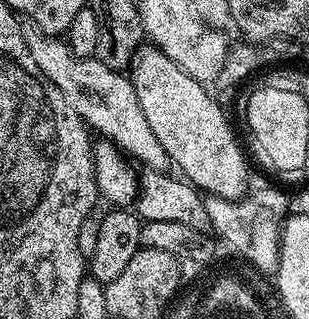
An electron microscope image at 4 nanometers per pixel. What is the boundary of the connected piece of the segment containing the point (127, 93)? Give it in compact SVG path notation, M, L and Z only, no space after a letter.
M31 30L26 33L26 37L29 54L33 54L33 62L37 62L41 74L45 74L45 78L49 82L53 82L53 86L57 86L57 90L61 90L65 102L69 102L69 106L73 106L73 110L92 133L100 132L98 135L102 139L110 140L120 153L126 154L128 157L131 155L137 163L144 164L142 166L144 169L153 172L168 171L169 161L165 154L165 146L161 146L161 142L157 142L157 134L153 134L149 121L141 111L141 102L137 102L137 90L124 73L109 70L109 66L105 66L100 60L94 58L77 58L71 53L71 47L67 45L66 39L58 36L46 36L41 31Z

